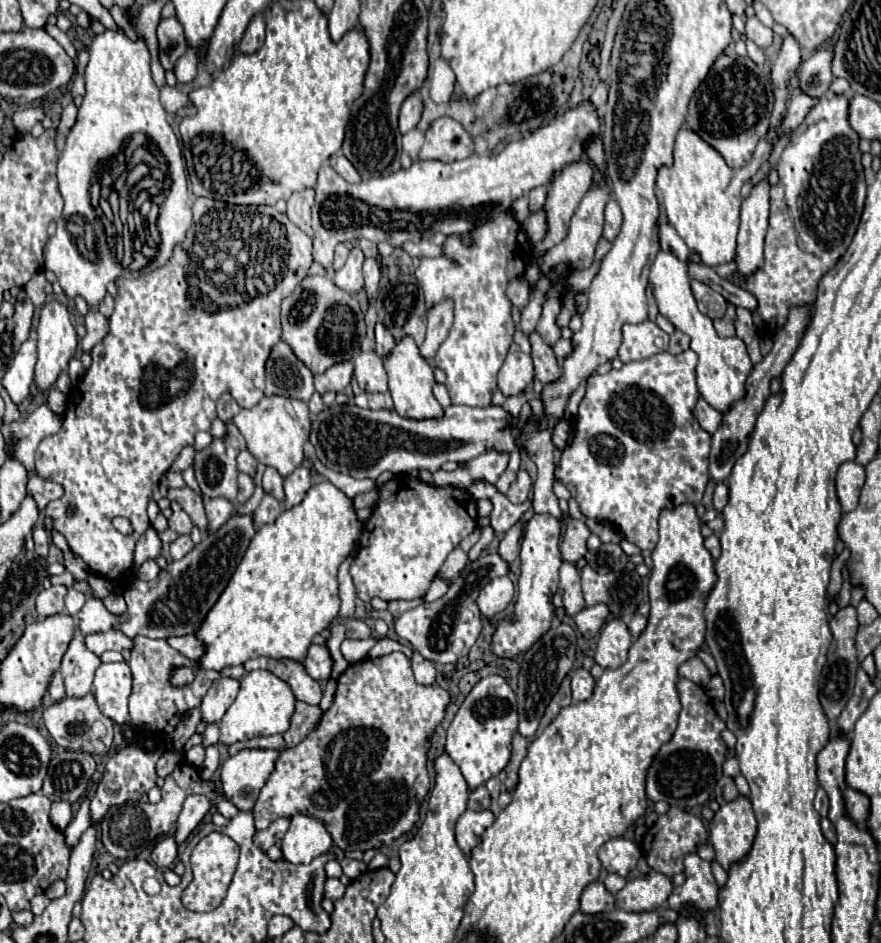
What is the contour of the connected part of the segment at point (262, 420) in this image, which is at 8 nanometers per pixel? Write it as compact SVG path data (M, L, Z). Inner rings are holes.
M280 395L262 397L254 407L242 409L232 421L244 435L248 451L258 459L258 463L274 467L282 477L288 477L302 463L302 447L310 435L308 405L304 401Z

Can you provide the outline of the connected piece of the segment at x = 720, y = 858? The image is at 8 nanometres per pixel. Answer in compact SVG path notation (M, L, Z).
M746 797L726 803L710 821L710 843L716 851L716 861L728 871L732 863L746 857L757 833L757 821Z

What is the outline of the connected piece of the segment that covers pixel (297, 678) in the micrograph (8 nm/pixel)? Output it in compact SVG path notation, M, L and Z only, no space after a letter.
M259 657L246 661L244 668L248 672L260 668L270 670L280 679L290 683L290 687L292 687L292 691L294 691L298 701L306 701L310 705L318 705L320 699L322 699L322 689L318 685L318 681L310 679L306 667L302 667L300 661Z

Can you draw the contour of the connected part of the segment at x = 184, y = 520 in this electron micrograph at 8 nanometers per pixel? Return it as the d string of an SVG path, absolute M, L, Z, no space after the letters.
M180 511L180 513L174 513L172 517L170 517L170 529L172 531L176 531L178 535L188 535L190 533L190 529L194 527L192 525L192 521L190 521L190 517L184 513L184 511Z

